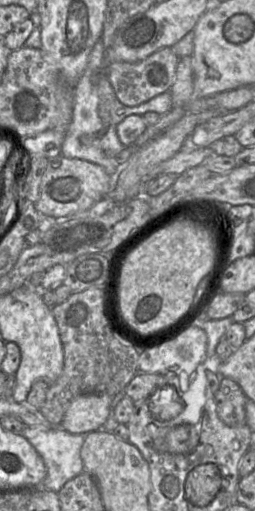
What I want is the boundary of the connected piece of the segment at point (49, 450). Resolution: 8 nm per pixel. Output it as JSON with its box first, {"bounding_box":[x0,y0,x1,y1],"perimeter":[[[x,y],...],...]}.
{"bounding_box":[22,426,85,492],"perimeter":[[[25,426],[22,433],[38,452],[46,467],[41,487],[59,492],[63,485],[83,471],[81,448],[85,435],[71,434],[61,427],[43,431]]]}

